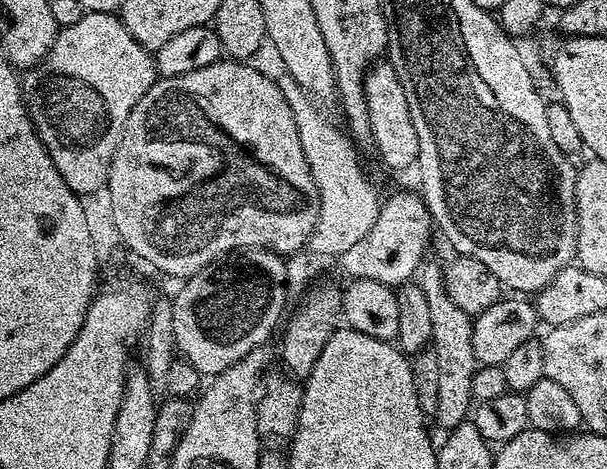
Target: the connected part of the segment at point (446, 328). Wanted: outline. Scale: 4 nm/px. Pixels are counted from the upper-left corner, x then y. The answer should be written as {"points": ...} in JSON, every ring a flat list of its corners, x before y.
{"points":[[422,265,417,276,417,283,423,288,425,302,429,302,429,322,431,323,431,343,437,354,437,398,433,419,444,430,457,427,468,419,473,408,471,399,473,388,473,374,477,367,473,342,471,341,472,317,465,314,449,298,443,285,443,268,440,265]]}

